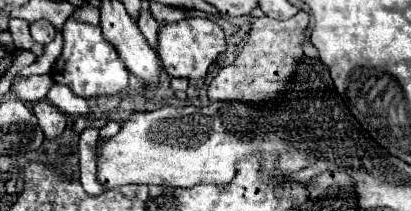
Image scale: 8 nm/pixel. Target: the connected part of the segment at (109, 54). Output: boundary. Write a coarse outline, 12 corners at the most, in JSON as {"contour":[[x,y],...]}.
{"contour":[[68,17],[52,79],[116,95],[128,71],[100,27]]}

